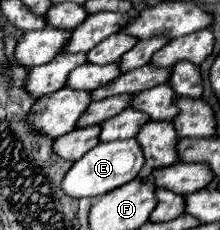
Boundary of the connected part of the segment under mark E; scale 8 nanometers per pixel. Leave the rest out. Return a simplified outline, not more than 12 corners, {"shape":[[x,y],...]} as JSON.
{"shape":[[138,140],[102,142],[62,182],[72,198],[134,180],[144,166]]}

